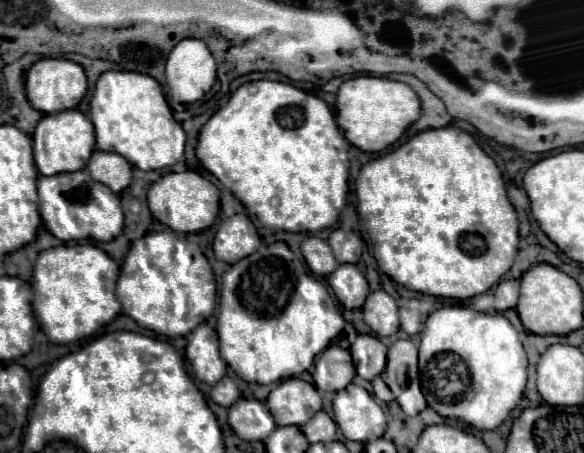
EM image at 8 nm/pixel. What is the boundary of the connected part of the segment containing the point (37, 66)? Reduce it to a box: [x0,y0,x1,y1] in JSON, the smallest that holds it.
[27,58,87,114]

